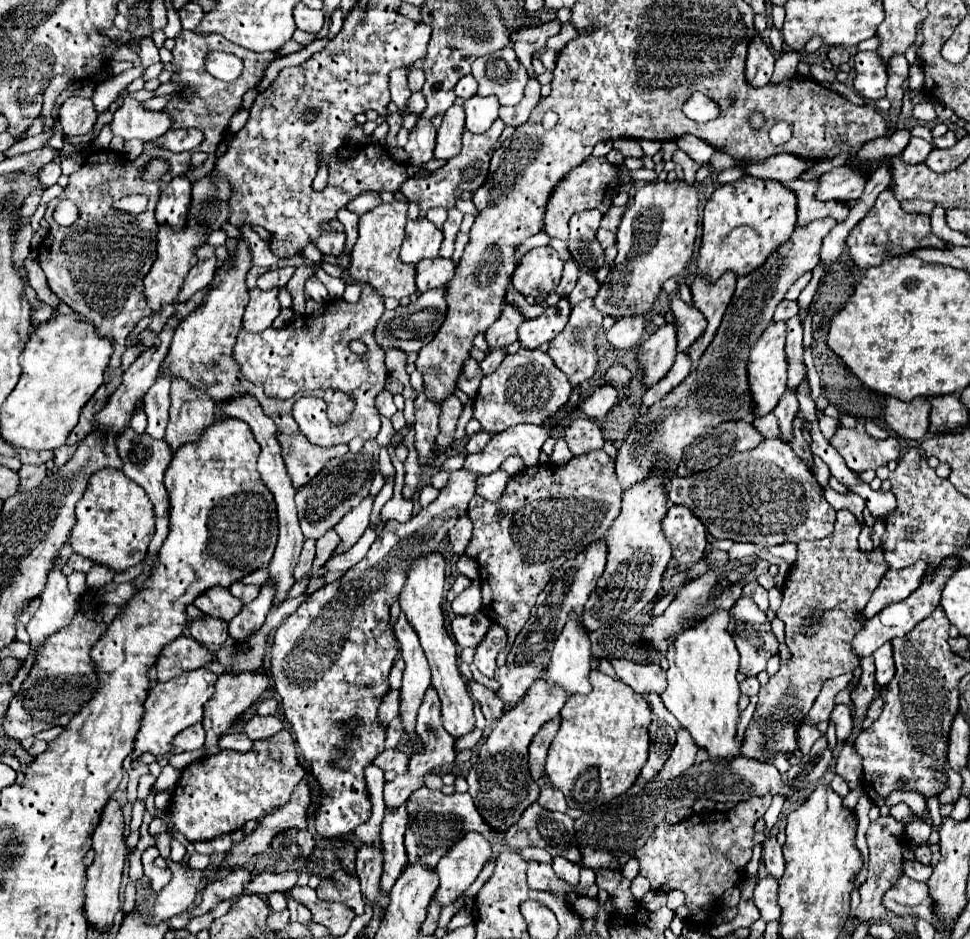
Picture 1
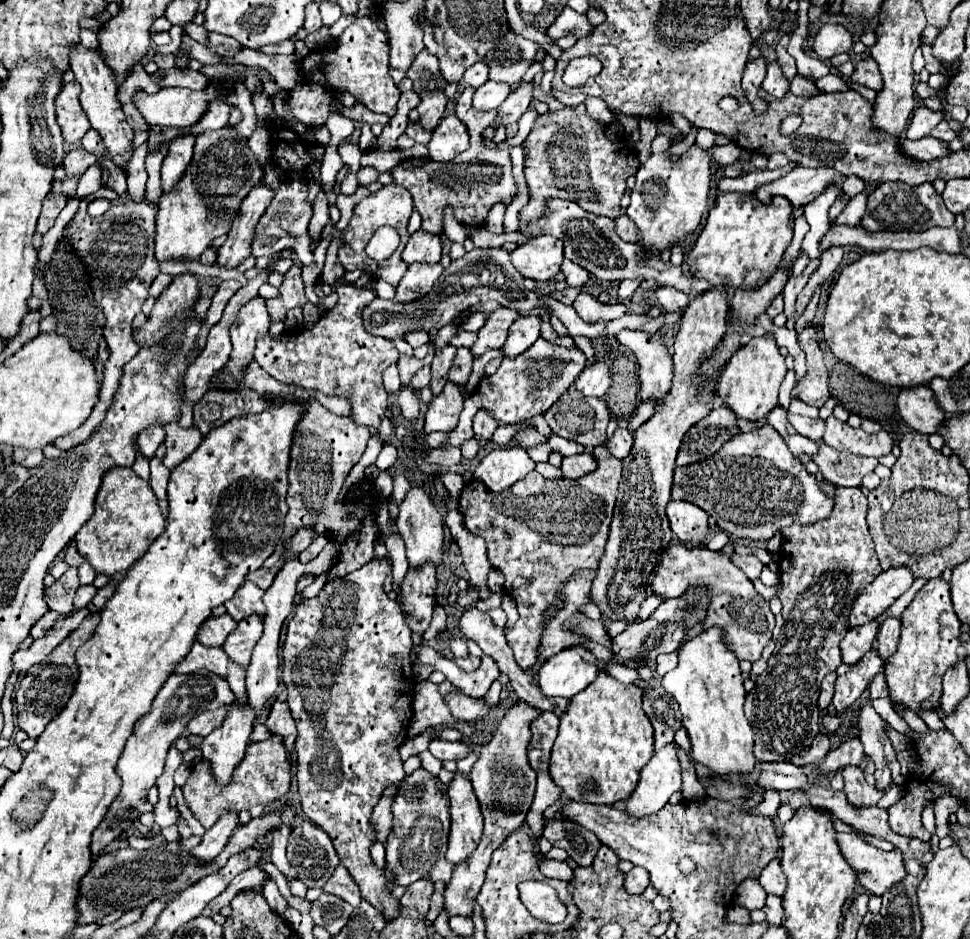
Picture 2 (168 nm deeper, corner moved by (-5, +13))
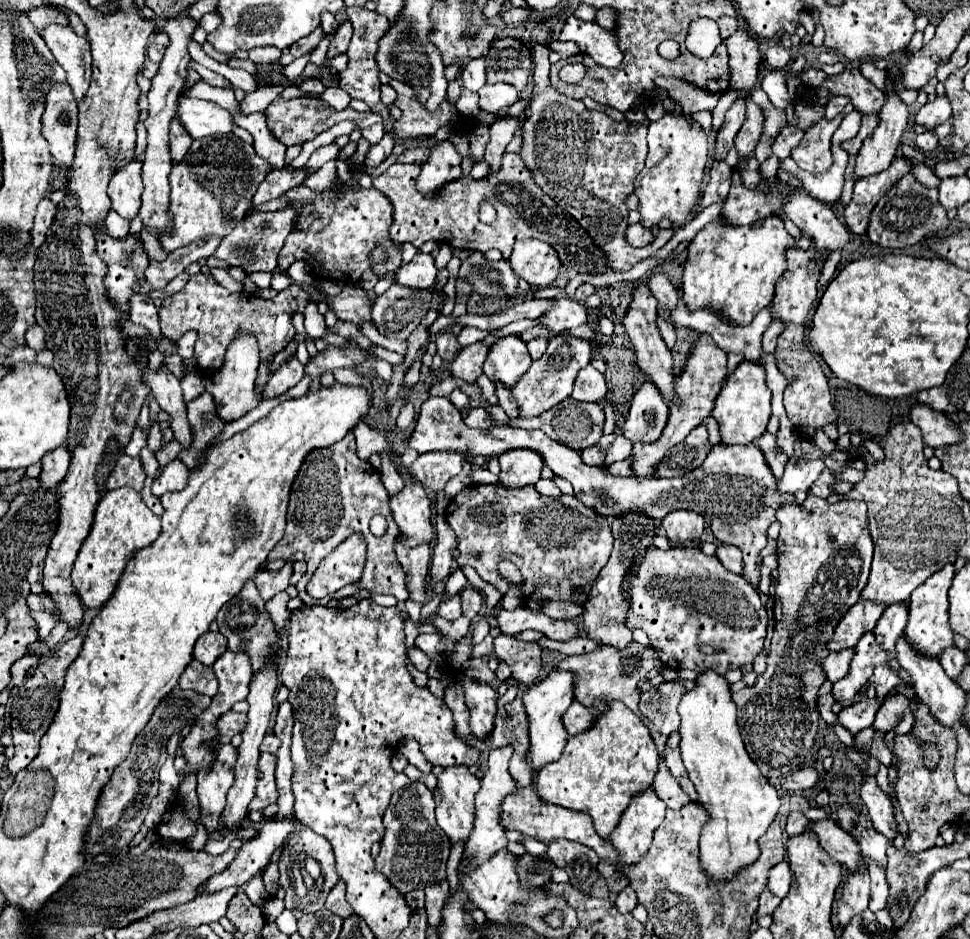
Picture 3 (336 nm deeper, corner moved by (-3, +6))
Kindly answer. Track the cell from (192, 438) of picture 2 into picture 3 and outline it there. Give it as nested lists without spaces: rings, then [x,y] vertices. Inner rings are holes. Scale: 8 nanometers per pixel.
[[[174,459],[172,463],[168,463],[162,469],[162,477],[154,481],[154,485],[152,485],[154,497],[160,499],[164,493],[182,491],[188,485],[188,475],[190,475],[190,469],[182,461]]]

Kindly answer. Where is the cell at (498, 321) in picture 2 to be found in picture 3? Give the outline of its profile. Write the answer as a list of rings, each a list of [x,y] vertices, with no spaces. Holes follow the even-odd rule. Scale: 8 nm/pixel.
[[[480,341],[462,347],[448,371],[456,379],[464,379],[466,383],[476,383],[476,379],[482,375],[482,363],[486,355],[488,355],[488,347],[484,347]]]

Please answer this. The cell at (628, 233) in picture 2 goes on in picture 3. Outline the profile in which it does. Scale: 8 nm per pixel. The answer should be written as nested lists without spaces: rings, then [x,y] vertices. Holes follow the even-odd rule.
[[[636,223],[626,229],[626,239],[634,247],[646,247],[654,241],[654,235],[652,235],[652,231],[648,231],[646,227],[640,227],[640,223]]]

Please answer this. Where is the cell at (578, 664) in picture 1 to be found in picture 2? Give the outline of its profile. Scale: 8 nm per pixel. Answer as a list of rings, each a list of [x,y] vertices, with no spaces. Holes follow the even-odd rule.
[[[568,646],[542,664],[538,684],[546,696],[574,696],[596,680],[596,662],[588,648]]]

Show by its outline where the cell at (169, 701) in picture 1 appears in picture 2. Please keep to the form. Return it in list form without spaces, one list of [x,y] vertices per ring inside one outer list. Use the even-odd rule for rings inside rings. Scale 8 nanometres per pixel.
[[[204,668],[198,672],[192,672],[192,674],[174,672],[168,676],[168,680],[164,682],[164,686],[160,688],[160,692],[156,694],[156,698],[152,702],[152,710],[136,722],[134,734],[126,742],[126,748],[118,760],[116,770],[122,778],[122,788],[120,788],[120,794],[116,796],[116,800],[112,802],[112,806],[108,808],[104,822],[92,834],[92,854],[94,856],[98,856],[114,838],[124,834],[140,814],[152,812],[152,804],[148,804],[146,794],[156,784],[158,776],[164,770],[168,748],[184,734],[184,728],[192,720],[192,716],[196,716],[198,712],[204,712],[204,710],[216,710],[220,706],[226,706],[226,704],[230,704],[230,700],[234,702],[234,698],[236,696],[232,694],[228,682],[222,680],[220,676],[214,676],[212,672],[206,672]]]

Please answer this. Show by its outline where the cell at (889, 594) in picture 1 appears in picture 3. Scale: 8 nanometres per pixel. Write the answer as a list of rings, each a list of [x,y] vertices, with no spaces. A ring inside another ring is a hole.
[[[858,601],[854,607],[846,611],[846,615],[836,625],[834,635],[828,641],[828,651],[852,649],[858,643],[860,635],[876,627],[876,621],[884,609],[886,605],[876,605],[872,601]]]

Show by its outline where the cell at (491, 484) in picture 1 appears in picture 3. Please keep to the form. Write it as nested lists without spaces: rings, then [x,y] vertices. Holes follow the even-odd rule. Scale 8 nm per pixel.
[[[516,449],[506,451],[498,457],[500,461],[500,483],[506,487],[524,487],[534,485],[540,479],[540,471],[544,467],[544,461],[540,459],[540,453],[532,449]]]

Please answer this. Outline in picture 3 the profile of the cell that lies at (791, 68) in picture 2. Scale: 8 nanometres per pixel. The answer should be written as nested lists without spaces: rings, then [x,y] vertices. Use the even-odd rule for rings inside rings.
[[[786,69],[770,71],[762,79],[762,91],[768,95],[768,99],[772,101],[774,107],[786,109],[788,103],[790,103],[790,95],[786,91]]]

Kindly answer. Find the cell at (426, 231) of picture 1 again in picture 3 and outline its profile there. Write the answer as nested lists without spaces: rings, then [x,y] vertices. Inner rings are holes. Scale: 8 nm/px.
[[[416,253],[408,265],[400,267],[396,281],[412,289],[432,289],[436,281],[436,273],[438,269],[434,267],[434,259],[430,255]]]

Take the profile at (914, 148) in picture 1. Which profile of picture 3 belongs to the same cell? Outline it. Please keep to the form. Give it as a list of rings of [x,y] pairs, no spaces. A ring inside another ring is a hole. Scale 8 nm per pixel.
[[[938,95],[932,103],[926,103],[924,107],[920,107],[920,111],[916,113],[916,121],[920,125],[926,125],[926,127],[932,129],[934,125],[948,121],[950,115],[952,115],[952,107],[948,103],[948,97]]]

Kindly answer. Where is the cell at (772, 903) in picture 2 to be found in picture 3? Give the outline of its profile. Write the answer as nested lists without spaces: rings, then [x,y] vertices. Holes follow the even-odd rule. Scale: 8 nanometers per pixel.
[[[764,889],[760,895],[760,905],[758,905],[758,915],[770,915],[776,907],[780,905],[780,897],[772,895],[772,891]]]

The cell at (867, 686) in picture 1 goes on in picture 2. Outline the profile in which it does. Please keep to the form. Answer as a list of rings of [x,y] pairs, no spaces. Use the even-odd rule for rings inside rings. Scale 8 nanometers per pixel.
[[[866,704],[860,710],[858,716],[858,728],[860,728],[860,740],[864,744],[864,752],[874,760],[876,764],[876,786],[878,790],[884,790],[890,786],[890,762],[896,760],[896,748],[892,746],[888,738],[888,722],[880,718],[880,714]]]

